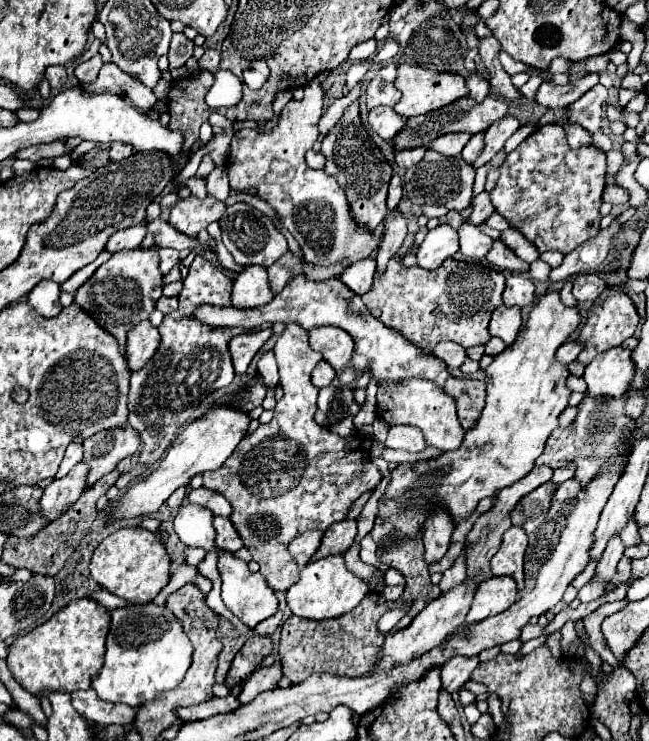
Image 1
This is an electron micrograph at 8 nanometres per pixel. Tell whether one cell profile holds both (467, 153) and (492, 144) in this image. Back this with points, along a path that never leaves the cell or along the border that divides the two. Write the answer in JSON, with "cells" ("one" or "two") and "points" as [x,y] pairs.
{"cells":"two","points":[[473,164],[480,157],[480,154],[483,152],[484,149],[484,136],[482,136],[482,133]]}

